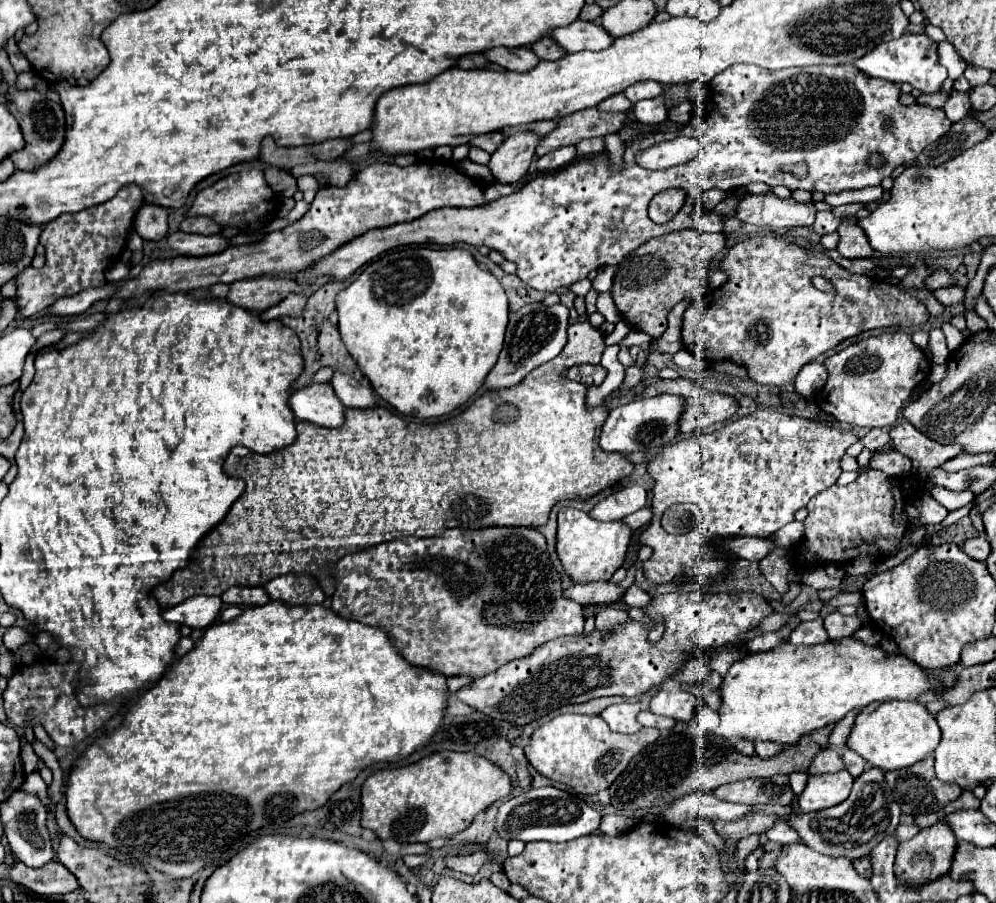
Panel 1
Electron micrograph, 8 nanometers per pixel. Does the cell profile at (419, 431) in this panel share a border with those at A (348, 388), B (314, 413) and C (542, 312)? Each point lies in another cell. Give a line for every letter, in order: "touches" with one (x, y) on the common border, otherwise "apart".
A: touches (361, 407)
B: touches (324, 426)
C: touches (537, 367)

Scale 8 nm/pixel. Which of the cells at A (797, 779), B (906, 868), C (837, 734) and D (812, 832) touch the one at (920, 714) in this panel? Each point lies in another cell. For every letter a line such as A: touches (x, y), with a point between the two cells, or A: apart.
A: apart
B: apart
C: touches (851, 729)
D: touches (877, 767)

